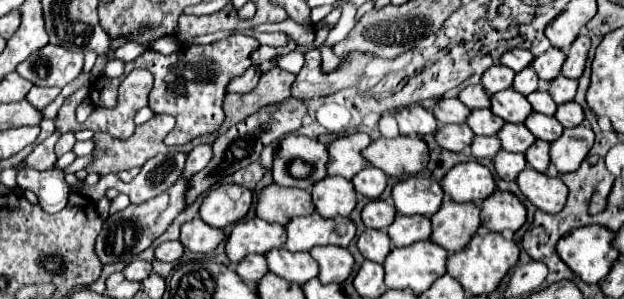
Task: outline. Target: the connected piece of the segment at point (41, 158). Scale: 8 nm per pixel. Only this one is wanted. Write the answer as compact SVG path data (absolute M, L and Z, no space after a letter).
M57 133L51 135L51 137L47 137L39 147L35 147L35 151L33 151L29 157L25 157L25 159L17 165L17 169L37 169L37 171L55 169L57 157L55 157L55 153L53 153L53 147L55 147L57 139L59 139Z

